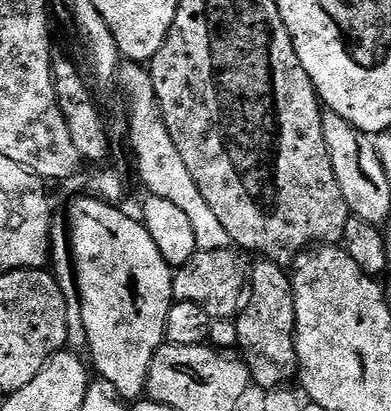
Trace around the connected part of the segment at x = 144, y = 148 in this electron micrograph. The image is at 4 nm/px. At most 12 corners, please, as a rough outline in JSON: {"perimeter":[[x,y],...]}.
{"perimeter":[[121,62],[128,127],[148,195],[178,205],[197,251],[230,233],[198,193],[160,115],[148,67]]}

